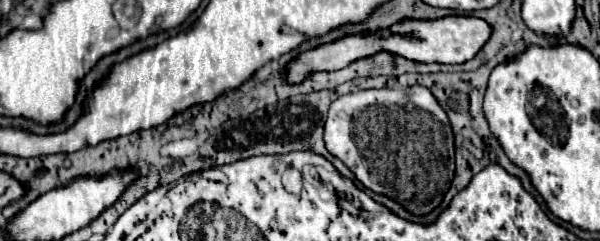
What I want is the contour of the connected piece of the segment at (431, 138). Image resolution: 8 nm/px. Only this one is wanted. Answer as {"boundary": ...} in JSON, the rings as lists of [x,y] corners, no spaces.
{"boundary":[[[411,86],[405,90],[361,90],[337,98],[331,104],[325,122],[325,146],[333,156],[345,162],[345,166],[365,188],[385,194],[387,198],[389,190],[393,190],[393,194],[401,198],[401,204],[405,204],[405,194],[413,198],[421,186],[437,186],[437,190],[447,190],[455,174],[455,144],[449,118],[431,90],[423,86]]]}

